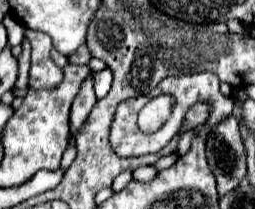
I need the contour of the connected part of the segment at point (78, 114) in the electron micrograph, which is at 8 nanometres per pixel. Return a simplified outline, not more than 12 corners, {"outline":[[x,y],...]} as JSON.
{"outline":[[93,78],[83,82],[71,106],[71,138],[85,126],[97,98]]}

